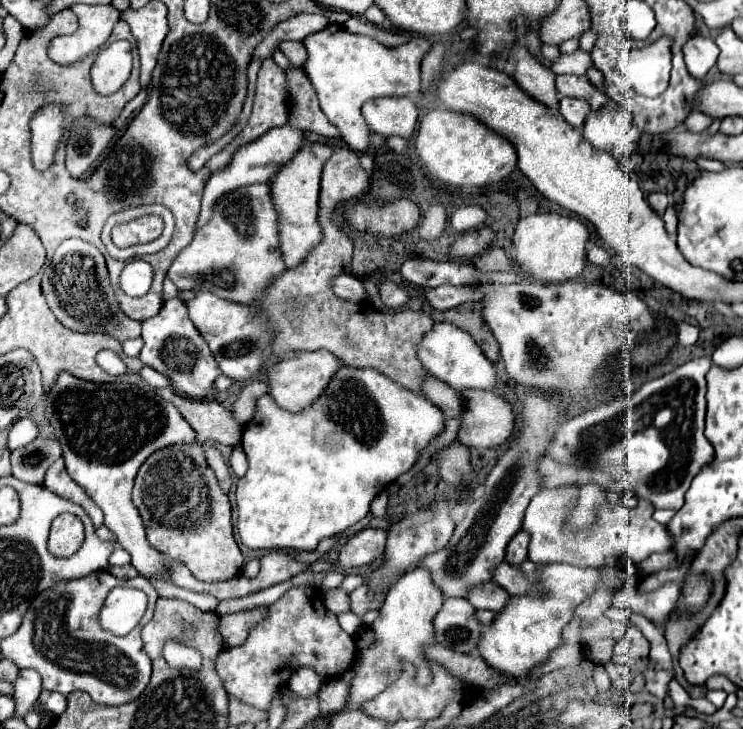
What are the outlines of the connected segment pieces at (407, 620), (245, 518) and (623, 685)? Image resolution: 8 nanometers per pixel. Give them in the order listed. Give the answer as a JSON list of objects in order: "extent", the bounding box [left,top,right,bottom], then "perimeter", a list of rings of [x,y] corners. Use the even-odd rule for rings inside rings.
[{"extent":[348,569,444,709],"perimeter":[[[414,569],[402,575],[394,585],[390,585],[386,601],[380,609],[378,619],[372,623],[374,643],[362,651],[358,651],[358,667],[354,669],[354,679],[350,683],[350,699],[348,709],[358,709],[362,703],[374,699],[380,691],[384,691],[396,677],[402,673],[402,663],[408,661],[416,667],[416,683],[428,685],[432,681],[430,663],[424,655],[424,649],[434,643],[434,615],[442,609],[444,597],[442,591],[432,583],[430,573],[426,569]]]},{"extent":[236,367,444,551],"perimeter":[[[342,367],[326,387],[326,391],[320,395],[320,399],[308,407],[304,413],[290,413],[286,409],[280,409],[270,395],[264,395],[258,399],[256,405],[256,417],[250,421],[248,427],[244,427],[242,435],[242,447],[248,457],[248,471],[244,477],[238,479],[236,483],[236,505],[238,505],[238,535],[240,541],[250,547],[250,549],[294,549],[294,551],[314,551],[318,543],[326,537],[332,537],[346,527],[358,523],[362,517],[368,515],[372,499],[382,493],[394,479],[398,479],[402,473],[410,471],[414,463],[418,461],[422,449],[426,449],[440,433],[444,431],[444,415],[442,411],[430,403],[426,397],[416,395],[402,385],[394,383],[386,375],[374,371],[374,369],[354,369],[354,367]]]},{"extent":[606,663,634,693],"perimeter":[[[606,663],[606,671],[610,673],[610,679],[612,679],[612,685],[614,685],[616,693],[624,693],[628,687],[634,687],[630,667],[626,667],[626,665]]]}]

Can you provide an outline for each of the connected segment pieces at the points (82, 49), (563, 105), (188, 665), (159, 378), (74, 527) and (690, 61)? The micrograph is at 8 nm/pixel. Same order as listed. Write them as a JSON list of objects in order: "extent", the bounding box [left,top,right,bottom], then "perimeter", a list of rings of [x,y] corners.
[{"extent":[48,4,120,63],"perimeter":[[[73,4],[70,9],[75,11],[79,20],[76,33],[66,37],[56,37],[50,43],[48,55],[56,63],[76,63],[100,45],[104,45],[112,33],[114,23],[118,23],[120,13],[109,5]]]},{"extent":[560,97,592,129],"perimeter":[[[562,97],[560,99],[560,115],[574,127],[574,129],[580,129],[586,115],[592,111],[590,105],[582,99],[576,99],[576,97]]]},{"extent":[164,641,202,669],"perimeter":[[[168,641],[164,647],[164,657],[170,663],[170,667],[184,667],[184,669],[200,669],[202,657],[196,649],[186,647],[178,641]]]},{"extent":[140,365,170,387],"perimeter":[[[146,365],[140,369],[140,377],[148,385],[152,385],[152,387],[168,387],[170,385],[170,379],[168,377],[164,377],[162,373],[158,373],[158,371],[154,371],[152,367],[146,367]]]},{"extent":[47,513,84,557],"perimeter":[[[63,513],[56,517],[50,528],[47,547],[56,557],[70,557],[84,541],[84,526],[77,517]]]},{"extent":[682,33,720,79],"perimeter":[[[694,33],[694,37],[690,37],[686,41],[686,45],[682,47],[682,53],[684,53],[684,61],[686,61],[690,75],[702,79],[716,63],[720,51],[718,51],[718,45],[714,43],[712,37],[704,37],[700,33]]]}]

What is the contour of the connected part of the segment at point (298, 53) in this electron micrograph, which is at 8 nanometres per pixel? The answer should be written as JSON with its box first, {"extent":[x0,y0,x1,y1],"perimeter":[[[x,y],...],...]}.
{"extent":[280,41,306,67],"perimeter":[[[286,41],[286,43],[282,43],[280,45],[280,51],[292,61],[292,65],[294,67],[304,67],[304,63],[306,63],[306,49],[304,49],[304,43],[290,43],[290,41]]]}

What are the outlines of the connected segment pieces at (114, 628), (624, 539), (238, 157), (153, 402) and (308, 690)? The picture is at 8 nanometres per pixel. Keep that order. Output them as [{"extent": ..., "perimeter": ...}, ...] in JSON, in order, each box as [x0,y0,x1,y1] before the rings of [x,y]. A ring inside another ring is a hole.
[{"extent":[100,587,146,635],"perimeter":[[[116,587],[108,593],[100,611],[100,625],[114,635],[128,635],[146,611],[146,593],[140,589]]]},{"extent":[522,487,670,567],"perimeter":[[[558,487],[558,489],[542,489],[540,495],[534,495],[534,499],[530,501],[524,521],[522,521],[522,529],[526,533],[530,533],[530,561],[534,563],[570,563],[570,565],[578,565],[578,567],[610,567],[616,565],[616,559],[620,559],[622,555],[634,557],[634,561],[642,561],[646,559],[650,553],[664,553],[670,549],[670,535],[666,531],[664,525],[656,523],[652,519],[652,507],[650,505],[640,505],[634,511],[624,509],[620,513],[620,507],[612,507],[612,505],[604,505],[598,511],[598,521],[580,533],[568,533],[564,527],[566,515],[570,511],[570,507],[574,505],[574,499],[578,495],[578,487]]]},{"extent":[196,125,304,229],"perimeter":[[[282,125],[282,127],[276,127],[276,129],[270,129],[266,135],[262,135],[260,139],[244,145],[242,149],[238,149],[230,161],[230,165],[224,169],[224,171],[218,171],[210,177],[210,181],[206,183],[206,189],[204,189],[204,197],[202,197],[202,211],[200,211],[200,217],[198,217],[198,223],[196,223],[196,229],[204,227],[210,219],[212,219],[212,213],[214,213],[214,205],[216,201],[230,193],[230,191],[236,191],[238,187],[244,187],[244,185],[252,185],[252,183],[266,183],[268,179],[272,179],[288,161],[292,161],[292,157],[298,153],[298,149],[302,147],[302,141],[304,141],[304,131],[300,129],[294,129],[290,125]]]},{"extent":[46,373,194,579],"perimeter":[[[62,373],[46,395],[46,417],[62,445],[66,471],[86,489],[90,499],[104,511],[104,525],[116,535],[118,545],[132,555],[132,565],[144,577],[164,579],[166,559],[150,547],[144,523],[130,493],[140,465],[154,451],[174,443],[194,443],[194,429],[188,427],[178,409],[148,389],[130,383],[90,383]]]},{"extent":[288,667,322,697],"perimeter":[[[302,667],[292,673],[288,689],[300,697],[314,697],[314,695],[318,695],[320,685],[322,685],[322,677],[316,671],[312,671],[310,667]]]}]

